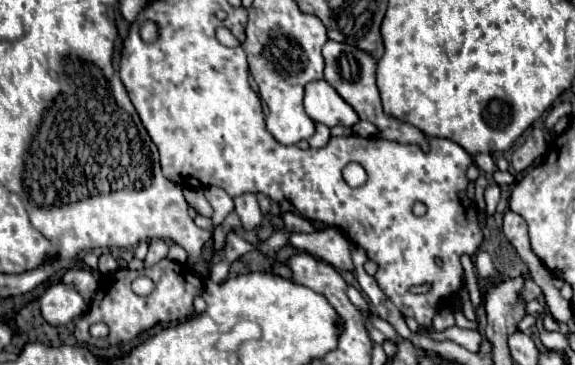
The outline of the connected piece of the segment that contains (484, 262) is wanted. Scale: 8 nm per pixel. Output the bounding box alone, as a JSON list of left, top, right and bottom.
[476,251,496,281]

